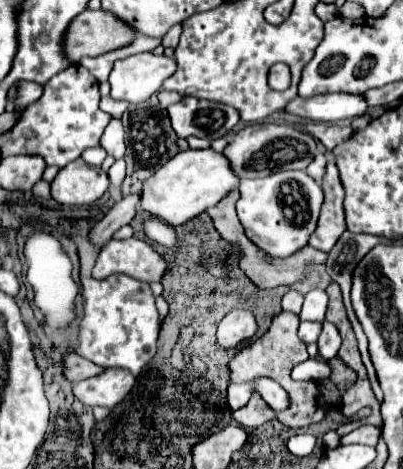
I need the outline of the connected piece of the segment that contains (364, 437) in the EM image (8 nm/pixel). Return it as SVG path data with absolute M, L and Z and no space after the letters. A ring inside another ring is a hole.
M360 426L354 432L342 436L342 444L366 444L366 446L376 446L380 430L376 426Z

